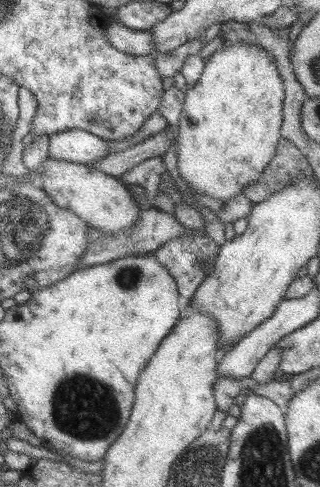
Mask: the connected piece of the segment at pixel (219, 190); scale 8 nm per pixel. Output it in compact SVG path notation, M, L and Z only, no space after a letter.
M236 42L216 49L204 63L194 85L185 90L180 117L176 125L175 147L178 173L190 190L218 201L228 202L260 177L275 154L280 139L282 81L274 60L258 44Z

